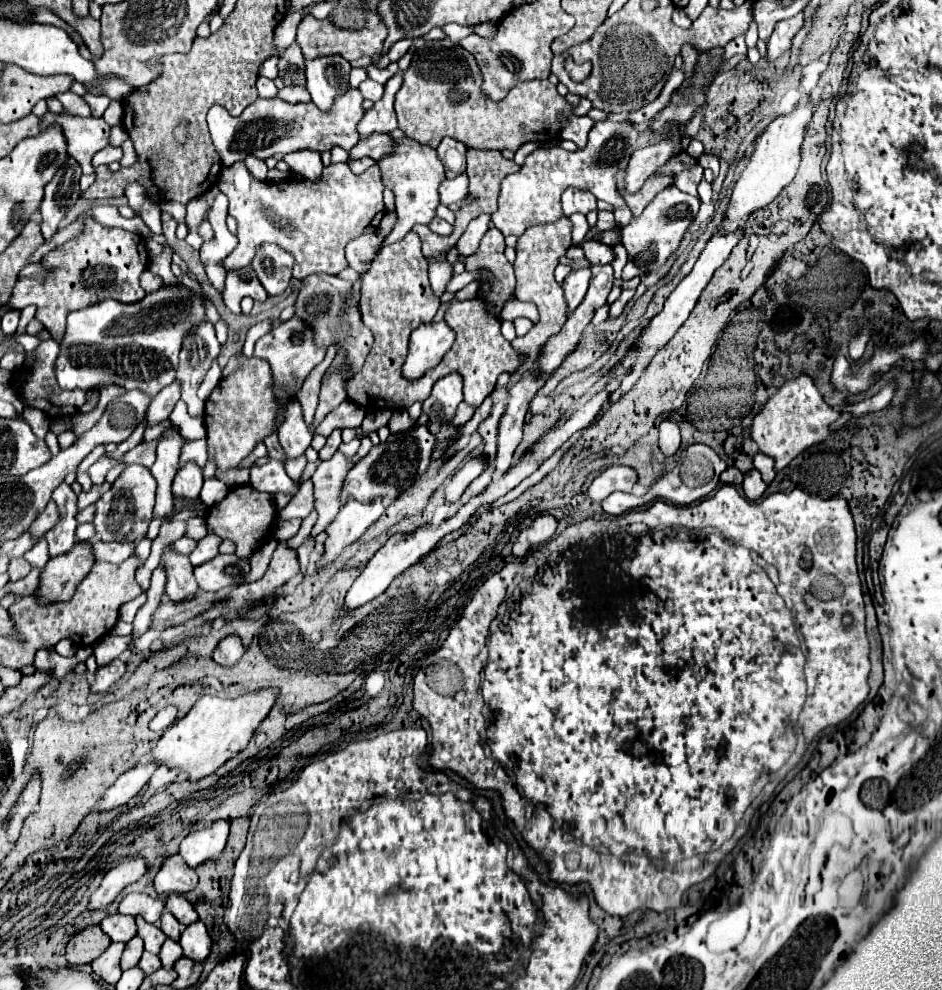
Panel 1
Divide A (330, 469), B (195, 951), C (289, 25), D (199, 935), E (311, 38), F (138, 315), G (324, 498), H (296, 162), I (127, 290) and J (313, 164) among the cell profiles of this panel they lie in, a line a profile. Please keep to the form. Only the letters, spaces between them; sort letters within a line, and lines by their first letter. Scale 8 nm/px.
A G
B D
C
E
F
H J
I

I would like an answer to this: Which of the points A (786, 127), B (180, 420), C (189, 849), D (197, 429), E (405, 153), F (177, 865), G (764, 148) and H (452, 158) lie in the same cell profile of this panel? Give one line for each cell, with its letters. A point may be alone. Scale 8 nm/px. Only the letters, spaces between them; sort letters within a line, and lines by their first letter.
A G
B D
C
E
F
H

